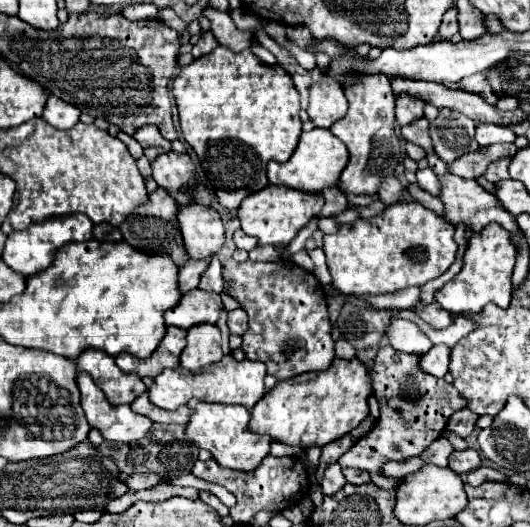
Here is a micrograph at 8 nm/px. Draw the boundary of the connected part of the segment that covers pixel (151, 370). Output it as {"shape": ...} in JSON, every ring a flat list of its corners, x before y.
{"shape":[[168,326,166,336,162,338,160,346,154,350,154,354,146,360,132,358,128,352,122,352,116,356,116,364,124,372,134,372,138,376,152,376,156,378,166,368,178,368,180,366,180,354,186,346,186,330,178,326]]}

